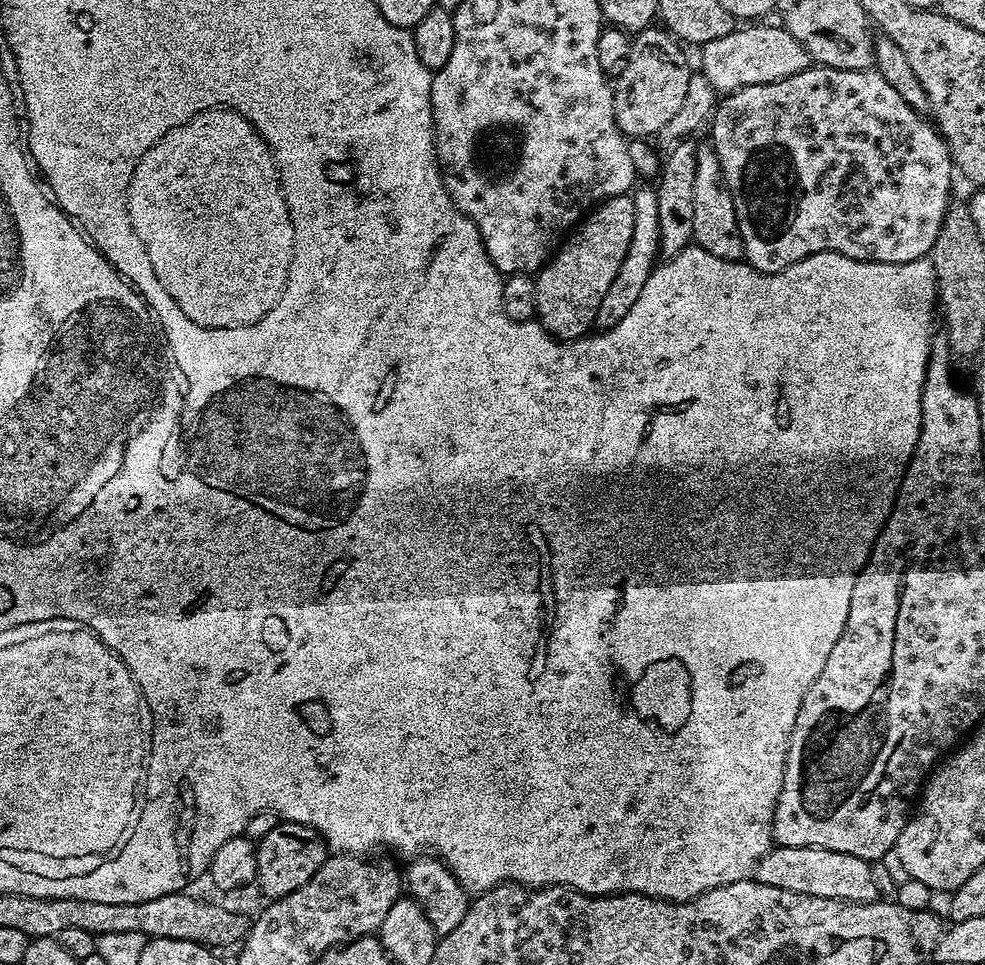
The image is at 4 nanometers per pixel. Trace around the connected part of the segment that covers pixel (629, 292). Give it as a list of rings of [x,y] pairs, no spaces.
[[[652,186],[639,188],[631,193],[634,202],[634,234],[630,234],[630,250],[626,250],[626,258],[622,258],[618,274],[606,289],[606,295],[602,297],[602,306],[598,306],[595,327],[600,330],[613,328],[618,322],[622,322],[622,318],[626,318],[626,314],[630,314],[630,306],[638,302],[638,294],[642,294],[642,286],[646,286],[646,278],[650,278],[660,256],[656,189]]]

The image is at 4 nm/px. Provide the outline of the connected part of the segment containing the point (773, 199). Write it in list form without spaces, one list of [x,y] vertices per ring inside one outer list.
[[[810,66],[790,78],[775,80],[769,84],[759,84],[758,86],[746,86],[736,92],[729,92],[717,103],[715,113],[710,121],[712,128],[711,143],[722,162],[722,170],[726,174],[726,182],[730,186],[730,194],[734,198],[734,210],[738,214],[738,230],[742,230],[742,242],[744,243],[744,260],[751,264],[760,272],[781,272],[783,268],[789,268],[792,264],[797,264],[802,258],[813,256],[819,252],[837,252],[843,256],[849,256],[855,260],[875,260],[878,264],[905,264],[911,260],[923,260],[931,253],[934,242],[938,238],[938,230],[942,226],[942,218],[946,214],[952,196],[952,172],[954,176],[954,161],[951,151],[943,135],[931,123],[927,124],[925,117],[919,112],[915,112],[910,106],[906,106],[906,101],[898,95],[898,90],[886,82],[880,73],[875,70],[865,70],[855,72],[854,70],[842,70],[841,68],[826,68],[823,66]]]

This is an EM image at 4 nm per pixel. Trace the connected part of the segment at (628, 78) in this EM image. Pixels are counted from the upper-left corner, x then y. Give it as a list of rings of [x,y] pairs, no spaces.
[[[663,27],[643,28],[631,40],[632,49],[628,52],[628,61],[625,62],[620,77],[614,80],[614,114],[625,137],[652,138],[655,132],[656,135],[663,133],[670,118],[674,118],[674,114],[682,110],[686,86],[693,73],[688,69],[688,60],[683,52],[685,49]]]

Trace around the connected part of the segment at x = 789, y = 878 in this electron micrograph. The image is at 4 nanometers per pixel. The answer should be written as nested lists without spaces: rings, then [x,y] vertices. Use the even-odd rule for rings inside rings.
[[[773,846],[768,849],[767,854],[761,858],[752,868],[750,873],[751,879],[762,882],[766,886],[778,886],[778,890],[794,890],[794,894],[810,894],[811,896],[817,896],[818,898],[830,898],[831,900],[845,900],[851,904],[871,904],[877,899],[878,893],[876,893],[876,876],[872,873],[873,865],[867,860],[858,858],[854,854],[849,852],[839,852],[838,850],[826,850],[825,848],[819,848],[818,846]]]

